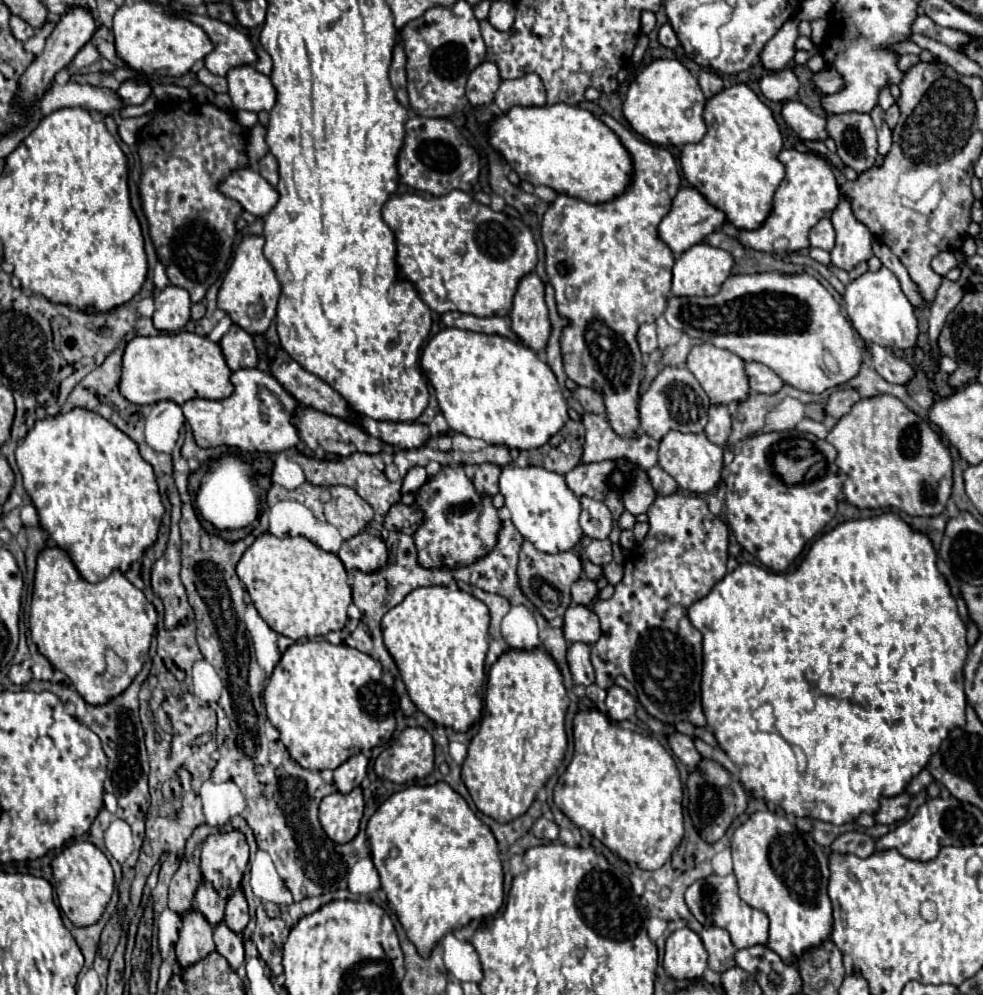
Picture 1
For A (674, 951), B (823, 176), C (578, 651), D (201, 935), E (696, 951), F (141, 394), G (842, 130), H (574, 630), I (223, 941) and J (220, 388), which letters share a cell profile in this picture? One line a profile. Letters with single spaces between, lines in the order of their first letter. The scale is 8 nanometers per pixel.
A E
B
C
D
F J
G
H
I

